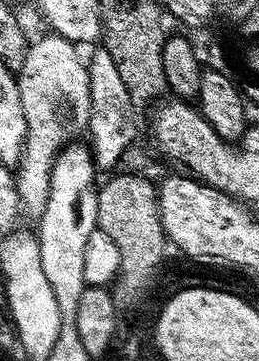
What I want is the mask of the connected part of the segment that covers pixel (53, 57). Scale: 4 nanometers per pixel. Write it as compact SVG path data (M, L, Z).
M54 33L35 40L28 46L25 61L19 67L16 83L21 99L22 113L25 115L26 143L23 155L17 165L18 195L24 214L38 219L43 215L48 203L51 166L62 148L74 142L90 126L92 115L92 93L89 89L89 77L86 62L81 61L76 44Z

